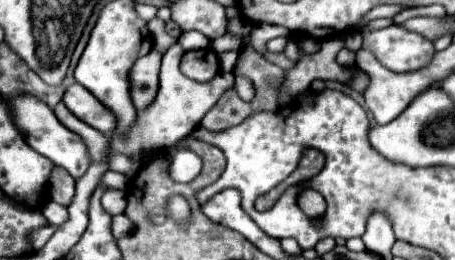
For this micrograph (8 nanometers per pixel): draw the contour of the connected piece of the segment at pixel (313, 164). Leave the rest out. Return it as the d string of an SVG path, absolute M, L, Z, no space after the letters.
M305 150L303 158L301 158L301 162L299 162L299 166L297 166L297 170L295 170L289 178L285 178L279 186L275 186L273 192L269 192L269 202L267 202L265 208L271 208L271 206L275 204L275 200L277 200L289 186L299 184L299 182L309 180L309 178L313 178L315 174L319 174L321 168L323 168L323 164L325 164L323 160L325 160L325 156L323 156L321 152L317 152L317 150Z

